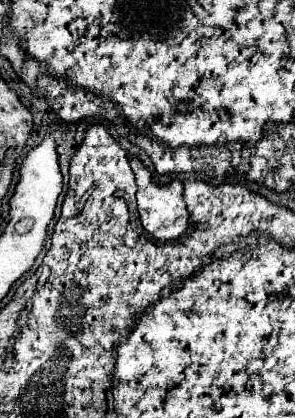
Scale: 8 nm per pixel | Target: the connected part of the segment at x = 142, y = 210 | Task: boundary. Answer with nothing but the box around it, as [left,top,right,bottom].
[129,156,189,240]

